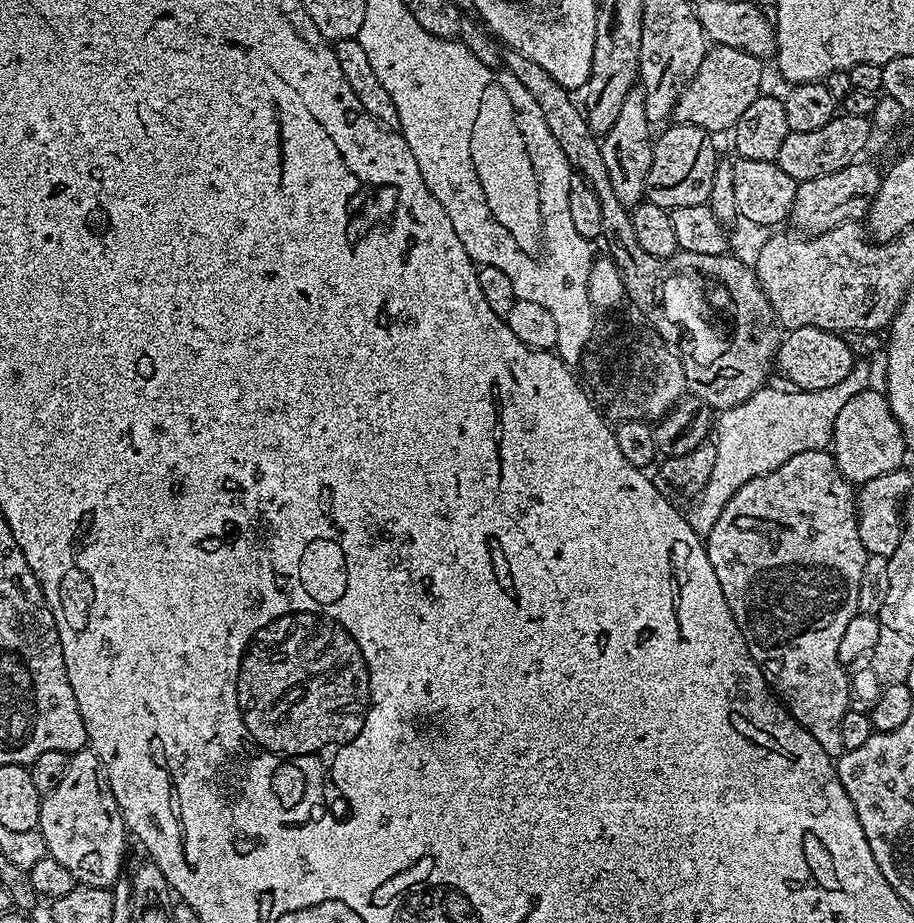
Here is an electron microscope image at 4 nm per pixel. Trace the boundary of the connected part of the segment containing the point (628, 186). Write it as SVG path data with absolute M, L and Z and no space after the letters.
M633 86L630 94L626 94L626 102L622 102L622 110L614 126L603 133L600 140L602 159L606 162L606 170L610 173L610 186L614 186L614 194L618 202L626 209L633 209L645 199L646 178L650 174L652 146L654 143L653 125L646 118L646 102L644 93Z

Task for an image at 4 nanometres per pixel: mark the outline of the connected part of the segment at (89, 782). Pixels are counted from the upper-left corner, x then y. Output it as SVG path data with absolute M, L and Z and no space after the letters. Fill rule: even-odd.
M85 747L81 752L69 755L66 775L57 788L47 793L40 801L40 827L42 838L46 838L48 855L53 856L76 880L77 884L111 888L117 880L121 879L120 867L124 864L124 836L126 829L124 819L118 810L118 802L110 790L110 782L104 777L104 767L93 754L91 748Z

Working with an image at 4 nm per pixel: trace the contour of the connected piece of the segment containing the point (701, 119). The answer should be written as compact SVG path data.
M717 44L709 47L708 53L702 58L702 66L698 66L698 74L682 90L678 102L674 106L671 119L677 124L693 124L699 128L704 128L707 132L719 134L727 130L735 129L738 118L762 94L760 88L764 84L764 64L761 57L754 54L746 54L742 50L734 50L730 46Z

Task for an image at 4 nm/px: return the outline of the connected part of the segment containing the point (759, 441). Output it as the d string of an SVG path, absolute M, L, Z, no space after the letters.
M858 362L850 370L850 374L838 386L830 386L817 392L768 392L761 390L753 394L746 402L733 408L725 408L719 413L720 421L714 424L714 474L710 474L710 482L702 491L691 497L686 515L690 526L702 538L708 537L714 530L714 522L718 522L718 514L738 494L746 482L755 476L764 476L773 472L782 462L790 462L794 454L802 454L802 450L829 447L834 422L838 418L838 410L854 398L854 394L865 391L868 384L867 363Z

